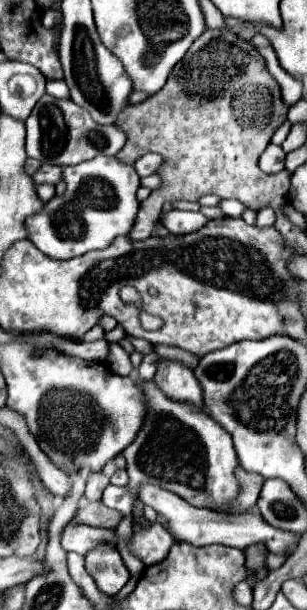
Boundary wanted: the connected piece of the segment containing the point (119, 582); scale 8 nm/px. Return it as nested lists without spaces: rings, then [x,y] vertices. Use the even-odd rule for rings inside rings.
[[[96,546],[86,554],[86,570],[94,578],[100,592],[118,594],[130,580],[120,554],[110,546]]]

